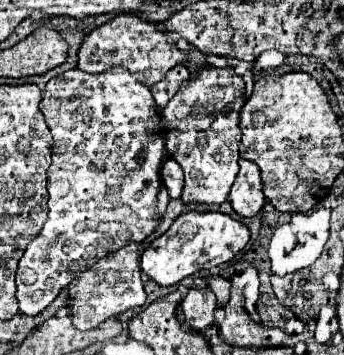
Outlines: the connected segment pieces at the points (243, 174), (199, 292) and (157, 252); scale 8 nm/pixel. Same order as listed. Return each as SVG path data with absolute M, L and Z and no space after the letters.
M239 159L239 173L229 193L229 203L241 217L257 215L265 205L265 195L261 191L259 167L253 161Z
M191 287L181 301L185 323L197 331L203 331L205 327L209 327L213 323L215 307L217 307L215 293L209 287L205 287L205 289Z
M185 211L173 225L153 239L141 253L141 269L155 283L167 287L201 269L211 269L233 259L249 241L249 229L225 213L215 211Z

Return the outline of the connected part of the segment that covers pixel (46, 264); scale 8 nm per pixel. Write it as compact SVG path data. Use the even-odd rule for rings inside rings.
M111 67L103 73L85 73L85 71L79 71L79 69L71 69L71 71L65 71L63 75L59 77L53 77L45 91L43 91L43 99L41 99L41 111L45 115L45 121L53 133L53 161L51 161L51 167L47 171L47 189L49 189L49 217L41 229L41 233L29 243L29 247L25 249L21 261L19 261L19 267L17 267L17 301L19 301L19 311L23 315L37 315L41 313L57 295L63 287L69 285L71 279L75 279L83 267L87 265L93 265L97 259L113 253L115 249L119 247L125 247L127 243L131 241L143 241L145 237L149 237L155 227L157 227L157 219L161 217L157 213L157 191L161 187L161 175L159 175L159 169L161 169L161 159L165 157L165 143L163 143L163 137L161 137L161 129L159 129L159 107L151 95L151 89L141 83L133 73L129 73L129 69L125 67Z

